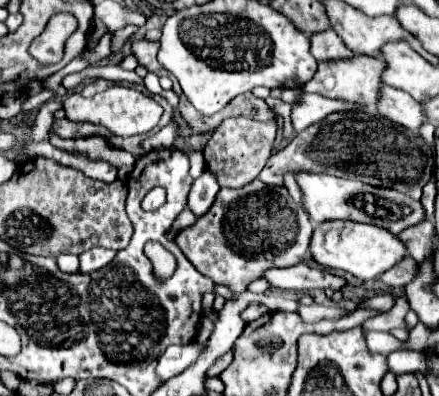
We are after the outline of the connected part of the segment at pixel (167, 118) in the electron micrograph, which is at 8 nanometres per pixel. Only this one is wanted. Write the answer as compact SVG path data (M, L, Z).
M152 95L162 107L164 107L164 115L162 115L162 119L160 119L160 125L154 129L154 131L160 131L164 125L168 125L170 121L172 121L172 107L170 107L170 103L162 97L162 95Z

